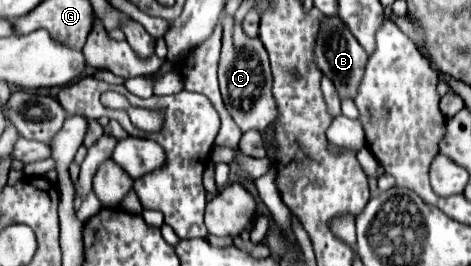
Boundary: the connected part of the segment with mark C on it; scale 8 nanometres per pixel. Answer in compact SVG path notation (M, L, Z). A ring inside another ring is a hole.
M232 16L222 18L224 36L222 36L222 54L218 64L218 80L224 104L240 126L242 132L264 130L270 122L278 118L278 106L272 94L272 72L268 64L268 52L260 40L250 40L244 36L242 26L234 24Z

